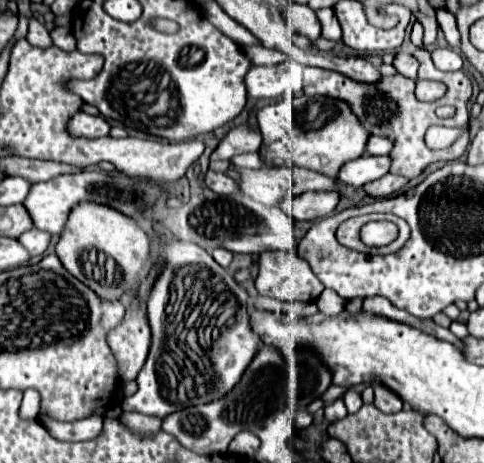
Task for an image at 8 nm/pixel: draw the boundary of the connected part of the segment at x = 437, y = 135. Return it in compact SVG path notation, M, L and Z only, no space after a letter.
M430 127L426 131L426 145L430 149L446 149L450 147L460 135L464 133L464 129L460 127Z

